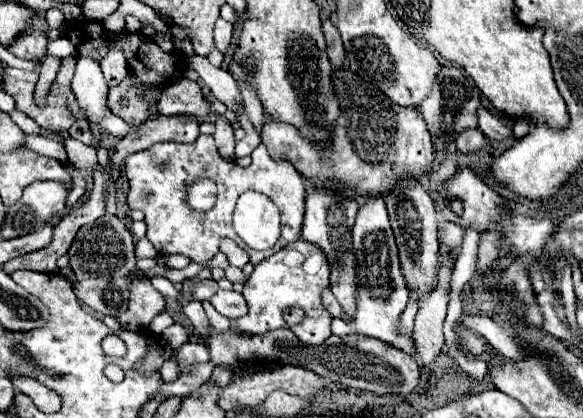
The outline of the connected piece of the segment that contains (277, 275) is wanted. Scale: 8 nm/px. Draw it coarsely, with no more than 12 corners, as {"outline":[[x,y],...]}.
{"outline":[[300,238],[256,264],[242,288],[248,314],[230,330],[262,336],[288,326],[304,346],[332,334],[320,294],[324,252]]}

